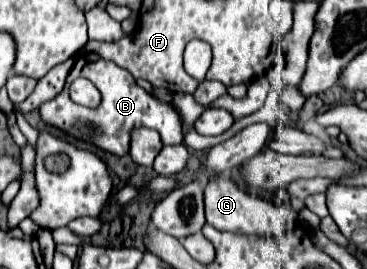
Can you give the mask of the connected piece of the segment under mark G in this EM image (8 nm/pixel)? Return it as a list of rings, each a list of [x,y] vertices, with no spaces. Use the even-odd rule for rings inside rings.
[[[217,178],[207,184],[205,188],[205,216],[207,224],[221,230],[221,232],[235,232],[235,234],[255,234],[255,236],[271,236],[283,238],[287,230],[297,224],[297,212],[283,204],[271,204],[267,200],[255,198],[247,194],[239,184],[229,178]]]

